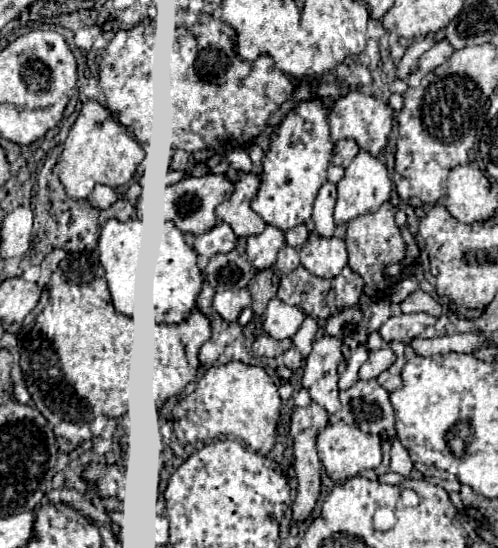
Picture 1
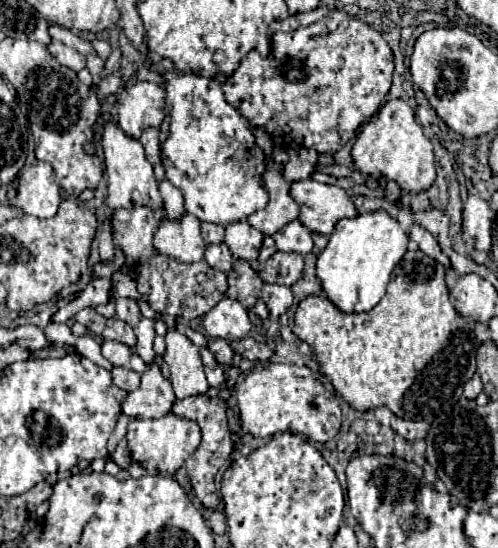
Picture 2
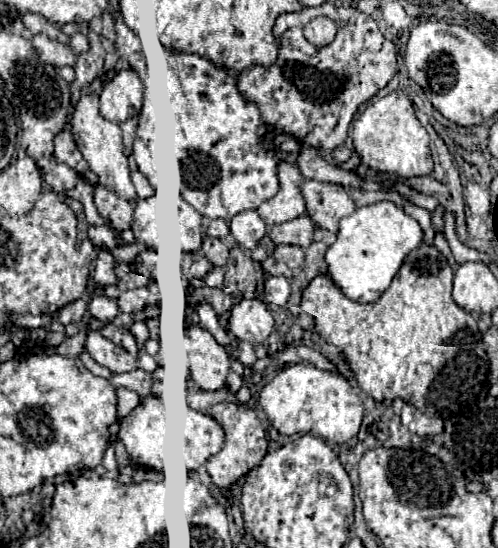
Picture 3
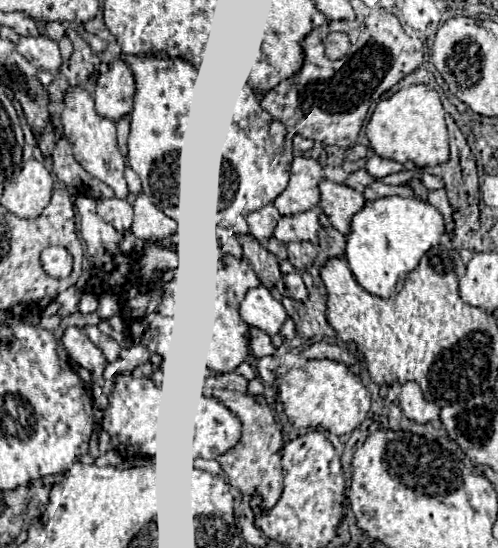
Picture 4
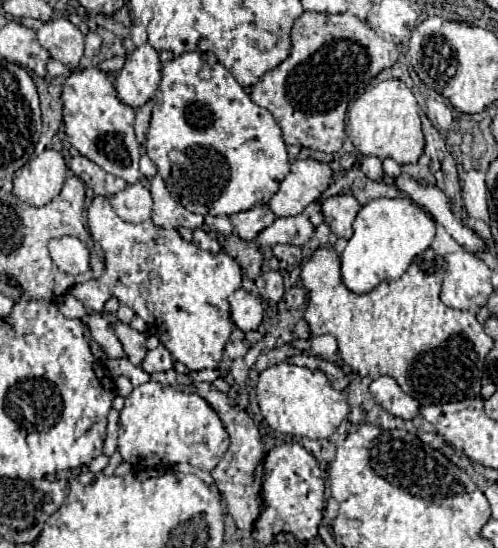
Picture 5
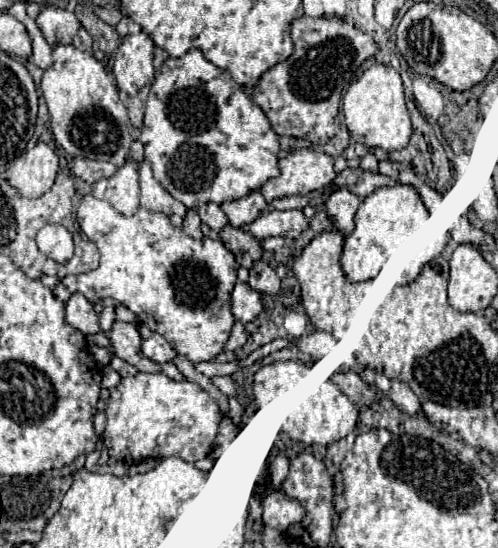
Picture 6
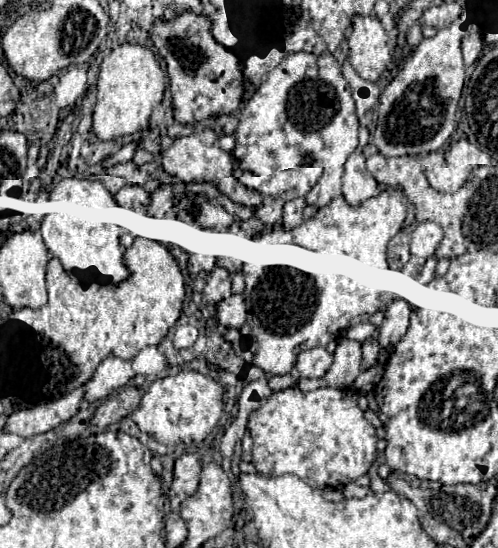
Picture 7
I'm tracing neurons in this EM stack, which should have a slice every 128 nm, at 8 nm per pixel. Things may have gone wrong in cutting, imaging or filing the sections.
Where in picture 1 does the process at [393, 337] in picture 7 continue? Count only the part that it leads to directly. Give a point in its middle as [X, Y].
[380, 360]

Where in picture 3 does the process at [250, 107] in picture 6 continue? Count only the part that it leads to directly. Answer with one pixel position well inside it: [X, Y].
[218, 155]

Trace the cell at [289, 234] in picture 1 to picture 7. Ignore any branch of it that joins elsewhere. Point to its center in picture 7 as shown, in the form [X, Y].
[270, 213]

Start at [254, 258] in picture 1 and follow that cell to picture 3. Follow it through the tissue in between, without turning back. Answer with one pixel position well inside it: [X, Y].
[247, 228]

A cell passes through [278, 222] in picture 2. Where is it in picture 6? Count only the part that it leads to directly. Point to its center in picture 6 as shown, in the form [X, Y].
[305, 170]

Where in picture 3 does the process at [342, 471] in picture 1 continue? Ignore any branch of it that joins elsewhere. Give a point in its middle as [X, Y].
[156, 437]

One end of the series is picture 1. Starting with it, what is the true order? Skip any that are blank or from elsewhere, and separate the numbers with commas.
1, 2, 3, 4, 5, 6, 7

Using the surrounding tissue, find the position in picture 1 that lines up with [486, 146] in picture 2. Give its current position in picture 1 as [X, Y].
[9, 146]

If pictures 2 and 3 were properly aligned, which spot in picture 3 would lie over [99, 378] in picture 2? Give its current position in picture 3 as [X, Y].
[94, 383]

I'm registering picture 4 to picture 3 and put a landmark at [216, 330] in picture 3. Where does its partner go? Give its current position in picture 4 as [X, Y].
[222, 324]

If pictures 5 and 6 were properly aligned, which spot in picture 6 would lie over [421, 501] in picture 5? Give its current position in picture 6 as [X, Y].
[432, 509]

